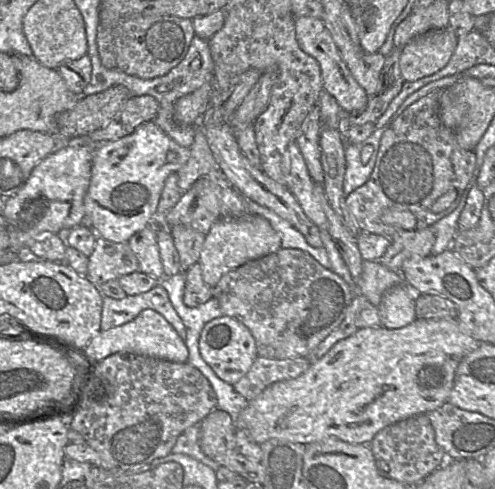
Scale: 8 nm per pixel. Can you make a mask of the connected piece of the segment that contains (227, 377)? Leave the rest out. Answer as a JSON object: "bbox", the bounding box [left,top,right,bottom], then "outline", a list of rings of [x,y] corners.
{"bbox":[199,315,258,385],"outline":[[[226,315],[205,324],[199,337],[199,352],[215,374],[231,385],[247,374],[258,357],[256,342],[249,329]]]}

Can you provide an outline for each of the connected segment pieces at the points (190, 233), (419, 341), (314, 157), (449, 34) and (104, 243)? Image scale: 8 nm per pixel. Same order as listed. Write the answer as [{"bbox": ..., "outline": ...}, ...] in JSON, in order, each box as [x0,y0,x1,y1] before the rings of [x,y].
[{"bbox":[171,225,206,272],"outline":[[[186,225],[172,227],[171,234],[179,255],[182,272],[199,261],[206,235]]]},{"bbox":[235,319,479,445],"outline":[[[416,319],[411,324],[399,329],[388,329],[382,326],[358,329],[353,335],[336,343],[319,361],[310,365],[302,375],[294,379],[275,382],[268,386],[255,399],[249,401],[248,405],[238,416],[235,423],[236,430],[246,431],[257,444],[261,444],[271,439],[278,439],[295,444],[308,445],[329,437],[336,437],[337,439],[351,444],[370,445],[375,435],[382,429],[407,418],[420,414],[427,414],[447,403],[454,385],[456,370],[460,362],[464,357],[473,352],[479,344],[478,341],[473,339],[462,329],[457,319]]]},{"bbox":[296,104,324,184],"outline":[[[318,104],[304,118],[300,134],[296,140],[315,184],[323,184],[324,173],[320,159],[321,114]]]},{"bbox":[400,27,457,82],"outline":[[[450,27],[430,30],[412,39],[400,54],[403,79],[414,82],[444,68],[453,55],[457,40]]]},{"bbox":[85,235,138,288],"outline":[[[96,235],[85,277],[97,288],[121,276],[138,271],[136,255],[127,242],[115,243]]]}]

